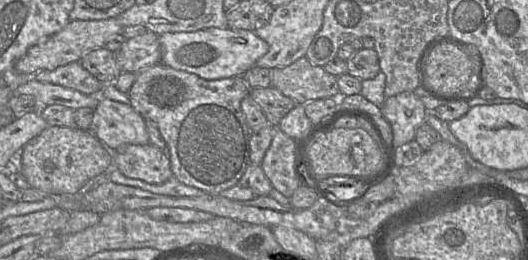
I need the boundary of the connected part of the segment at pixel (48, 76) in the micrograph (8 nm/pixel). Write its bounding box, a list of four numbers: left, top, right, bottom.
[33,61,104,96]

